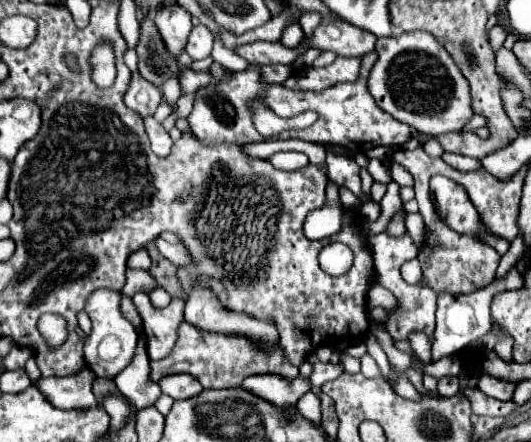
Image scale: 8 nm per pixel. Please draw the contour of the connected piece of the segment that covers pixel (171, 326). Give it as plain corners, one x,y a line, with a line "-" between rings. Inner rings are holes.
136,293
132,301
134,301
136,311
138,311
142,325
144,325
148,357
152,361
166,357
166,353
170,353
170,349
174,347
178,321
184,319
184,315
182,315
184,299
176,297
164,309
156,309
150,303
148,293

